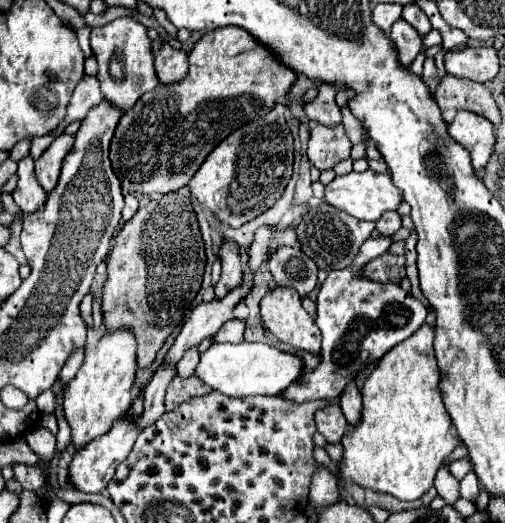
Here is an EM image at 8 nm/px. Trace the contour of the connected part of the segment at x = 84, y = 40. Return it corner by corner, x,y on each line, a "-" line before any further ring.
82,26
82,28
78,28
76,34
78,34
80,48
82,48
82,52
84,52
86,58
88,58
88,56
92,54
92,50
90,50
90,26

